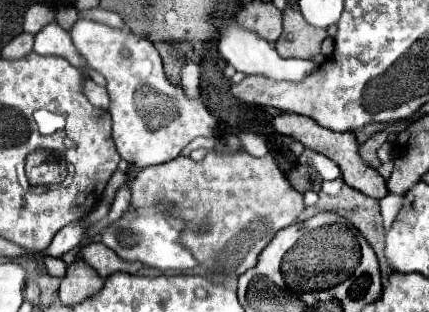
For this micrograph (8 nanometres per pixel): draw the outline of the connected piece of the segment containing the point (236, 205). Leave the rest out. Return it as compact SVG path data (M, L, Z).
M209 151L209 155L199 163L191 161L189 157L177 157L169 163L138 170L131 184L131 192L131 207L147 207L157 205L161 201L173 203L173 213L189 221L187 229L181 235L181 243L189 251L193 251L193 257L211 271L231 271L235 275L241 275L243 271L253 267L257 263L259 253L267 247L275 233L283 227L293 225L305 209L303 193L291 187L291 183L275 165L273 157L253 157L247 151L239 151L235 155L219 155L215 151Z

